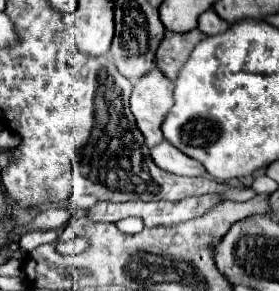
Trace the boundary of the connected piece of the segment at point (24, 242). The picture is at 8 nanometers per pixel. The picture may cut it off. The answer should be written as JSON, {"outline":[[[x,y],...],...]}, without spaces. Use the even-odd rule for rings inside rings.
{"outline":[[[45,230],[45,232],[25,232],[21,238],[19,238],[19,248],[29,254],[31,250],[35,250],[37,246],[41,244],[47,244],[47,242],[53,242],[53,234],[57,234],[55,230]]]}

